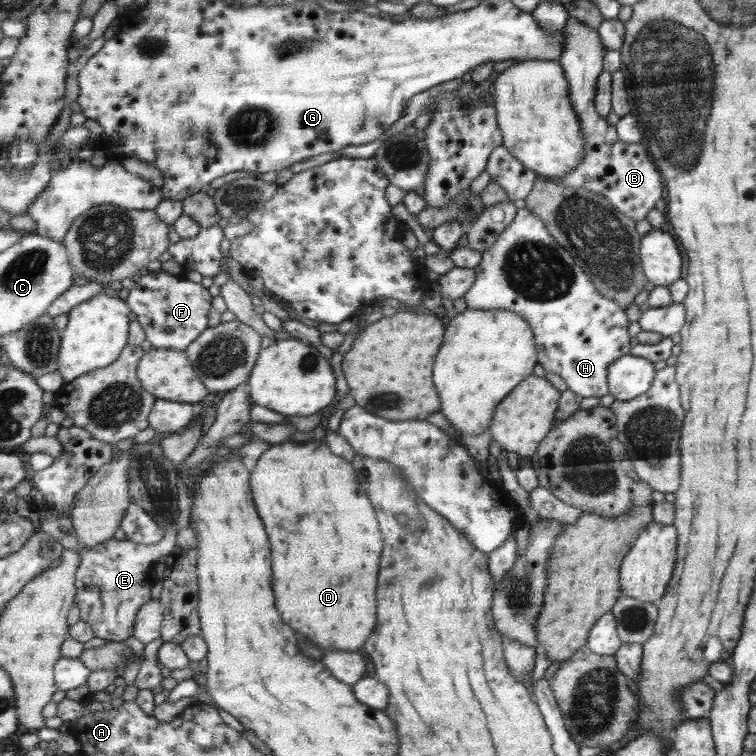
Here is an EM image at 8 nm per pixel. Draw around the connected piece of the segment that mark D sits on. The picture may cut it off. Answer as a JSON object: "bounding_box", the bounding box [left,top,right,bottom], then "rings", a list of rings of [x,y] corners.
{"bounding_box":[251,439,382,652],"rings":[[[300,439],[271,445],[264,451],[256,462],[251,476],[252,497],[255,498],[256,510],[263,522],[268,522],[268,534],[272,534],[272,572],[274,572],[274,594],[276,594],[276,606],[280,606],[280,614],[284,614],[284,622],[292,626],[298,634],[308,636],[310,642],[314,642],[324,652],[336,650],[348,650],[356,652],[368,636],[376,628],[376,584],[378,584],[378,570],[380,570],[380,552],[382,552],[382,534],[378,530],[376,512],[364,494],[362,486],[354,480],[354,468],[344,458],[330,452],[330,448],[324,441],[316,439],[304,441]]]}

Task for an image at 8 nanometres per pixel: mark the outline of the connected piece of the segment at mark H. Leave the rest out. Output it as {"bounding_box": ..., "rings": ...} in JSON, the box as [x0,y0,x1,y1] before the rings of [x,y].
{"bounding_box":[464,209,631,399],"rings":[[[517,209],[514,220],[500,232],[500,237],[485,252],[473,269],[475,282],[464,295],[467,308],[471,310],[495,309],[516,314],[530,324],[539,348],[539,361],[546,372],[556,373],[580,399],[610,393],[607,370],[619,357],[631,352],[628,325],[624,308],[596,289],[596,282],[576,265],[574,258],[552,237],[542,219],[528,209]]]}

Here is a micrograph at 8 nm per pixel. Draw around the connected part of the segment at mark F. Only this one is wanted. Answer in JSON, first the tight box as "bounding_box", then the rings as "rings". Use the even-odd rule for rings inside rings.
{"bounding_box":[126,270,213,350],"rings":[[[163,270],[145,271],[135,278],[135,282],[126,303],[152,347],[186,350],[209,328],[210,298],[213,297],[202,284],[186,280],[183,274],[173,276]]]}

